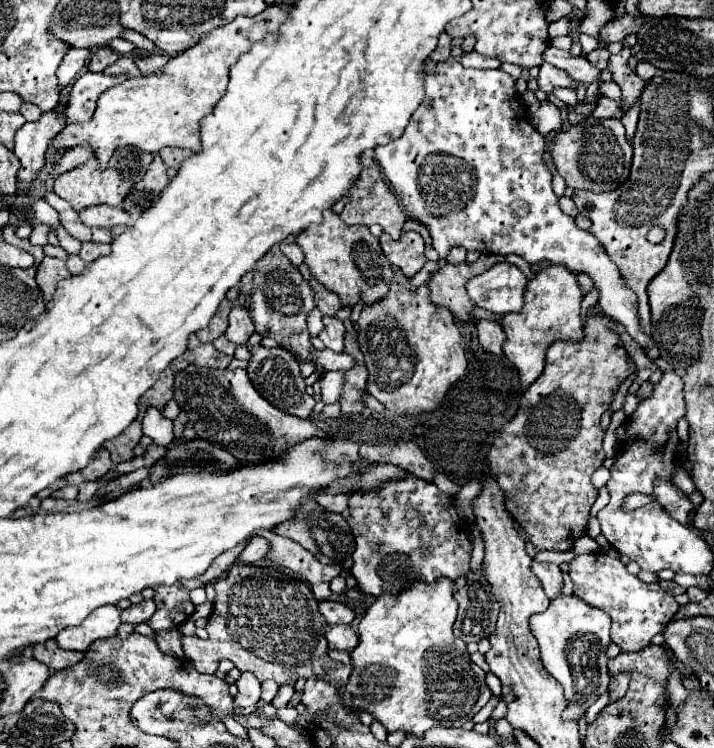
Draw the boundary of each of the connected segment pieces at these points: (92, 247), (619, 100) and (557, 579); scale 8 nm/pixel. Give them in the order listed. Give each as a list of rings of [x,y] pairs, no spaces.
[[[84,242],[80,248],[80,258],[88,264],[100,256],[106,256],[110,252],[110,244],[96,244],[96,242]]]
[[[612,80],[612,82],[600,82],[600,84],[598,84],[598,90],[600,90],[600,96],[612,98],[618,106],[624,106],[624,98],[622,98],[620,86],[618,86],[614,80]]]
[[[534,562],[532,564],[532,572],[542,582],[542,588],[544,588],[544,592],[546,592],[548,598],[558,598],[560,596],[564,580],[562,580],[562,572],[560,572],[560,568],[556,564]]]

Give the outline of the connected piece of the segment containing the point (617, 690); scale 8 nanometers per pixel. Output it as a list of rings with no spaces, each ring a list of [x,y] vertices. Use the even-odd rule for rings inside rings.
[[[618,674],[618,676],[612,676],[610,678],[610,686],[608,686],[608,696],[610,696],[610,702],[616,702],[626,690],[628,690],[628,674]]]

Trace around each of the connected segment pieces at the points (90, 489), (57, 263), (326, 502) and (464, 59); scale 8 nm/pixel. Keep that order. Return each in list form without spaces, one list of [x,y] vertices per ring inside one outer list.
[[[84,482],[80,488],[78,488],[78,502],[86,502],[94,496],[94,492],[98,490],[98,484],[96,482]]]
[[[44,258],[36,270],[36,282],[42,290],[42,298],[44,302],[48,302],[56,290],[56,284],[64,278],[68,278],[70,272],[66,270],[64,260],[58,258]]]
[[[342,492],[342,494],[334,494],[334,496],[332,494],[318,494],[316,502],[330,512],[344,512],[348,508],[348,498],[350,498],[350,492]]]
[[[476,52],[462,54],[460,56],[460,64],[464,68],[500,68],[500,62],[498,60],[488,58],[488,56],[482,56],[482,54],[476,54]]]

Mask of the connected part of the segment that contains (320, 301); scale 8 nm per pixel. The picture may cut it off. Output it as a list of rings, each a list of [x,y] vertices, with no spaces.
[[[312,278],[308,280],[308,284],[310,284],[312,290],[314,290],[314,302],[316,302],[316,308],[318,308],[322,314],[326,314],[326,316],[334,316],[334,314],[342,308],[342,304],[338,302],[338,298],[336,298],[334,294],[330,294],[326,288],[322,288],[320,284],[314,284]]]

